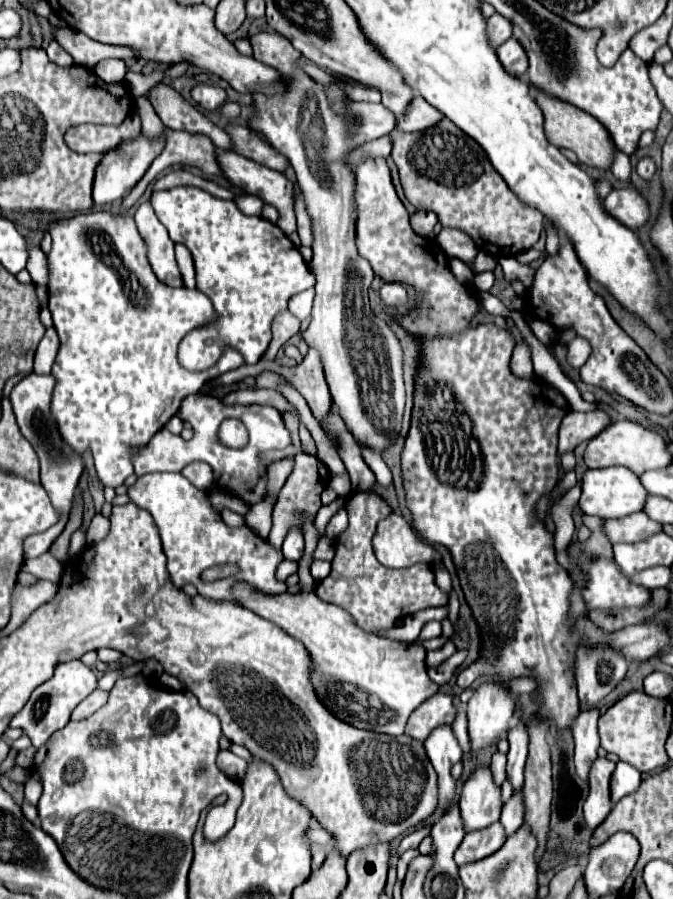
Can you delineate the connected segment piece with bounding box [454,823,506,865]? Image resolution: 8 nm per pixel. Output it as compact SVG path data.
M492 823L490 827L476 831L476 833L466 833L462 845L458 847L454 861L458 865L466 865L472 861L480 861L492 853L496 853L506 841L506 835L502 831L500 823Z

